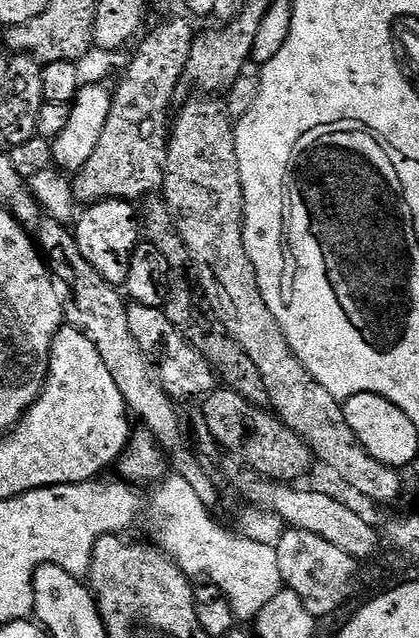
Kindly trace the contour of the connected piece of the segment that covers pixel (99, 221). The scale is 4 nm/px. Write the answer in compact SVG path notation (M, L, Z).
M103 200L99 204L86 205L78 213L77 219L74 221L73 235L79 247L79 253L85 258L85 262L89 262L89 266L93 266L93 270L107 284L123 286L127 283L131 255L134 254L141 240L141 224L137 219L137 212L135 216L135 208L136 205L134 203L125 200Z

